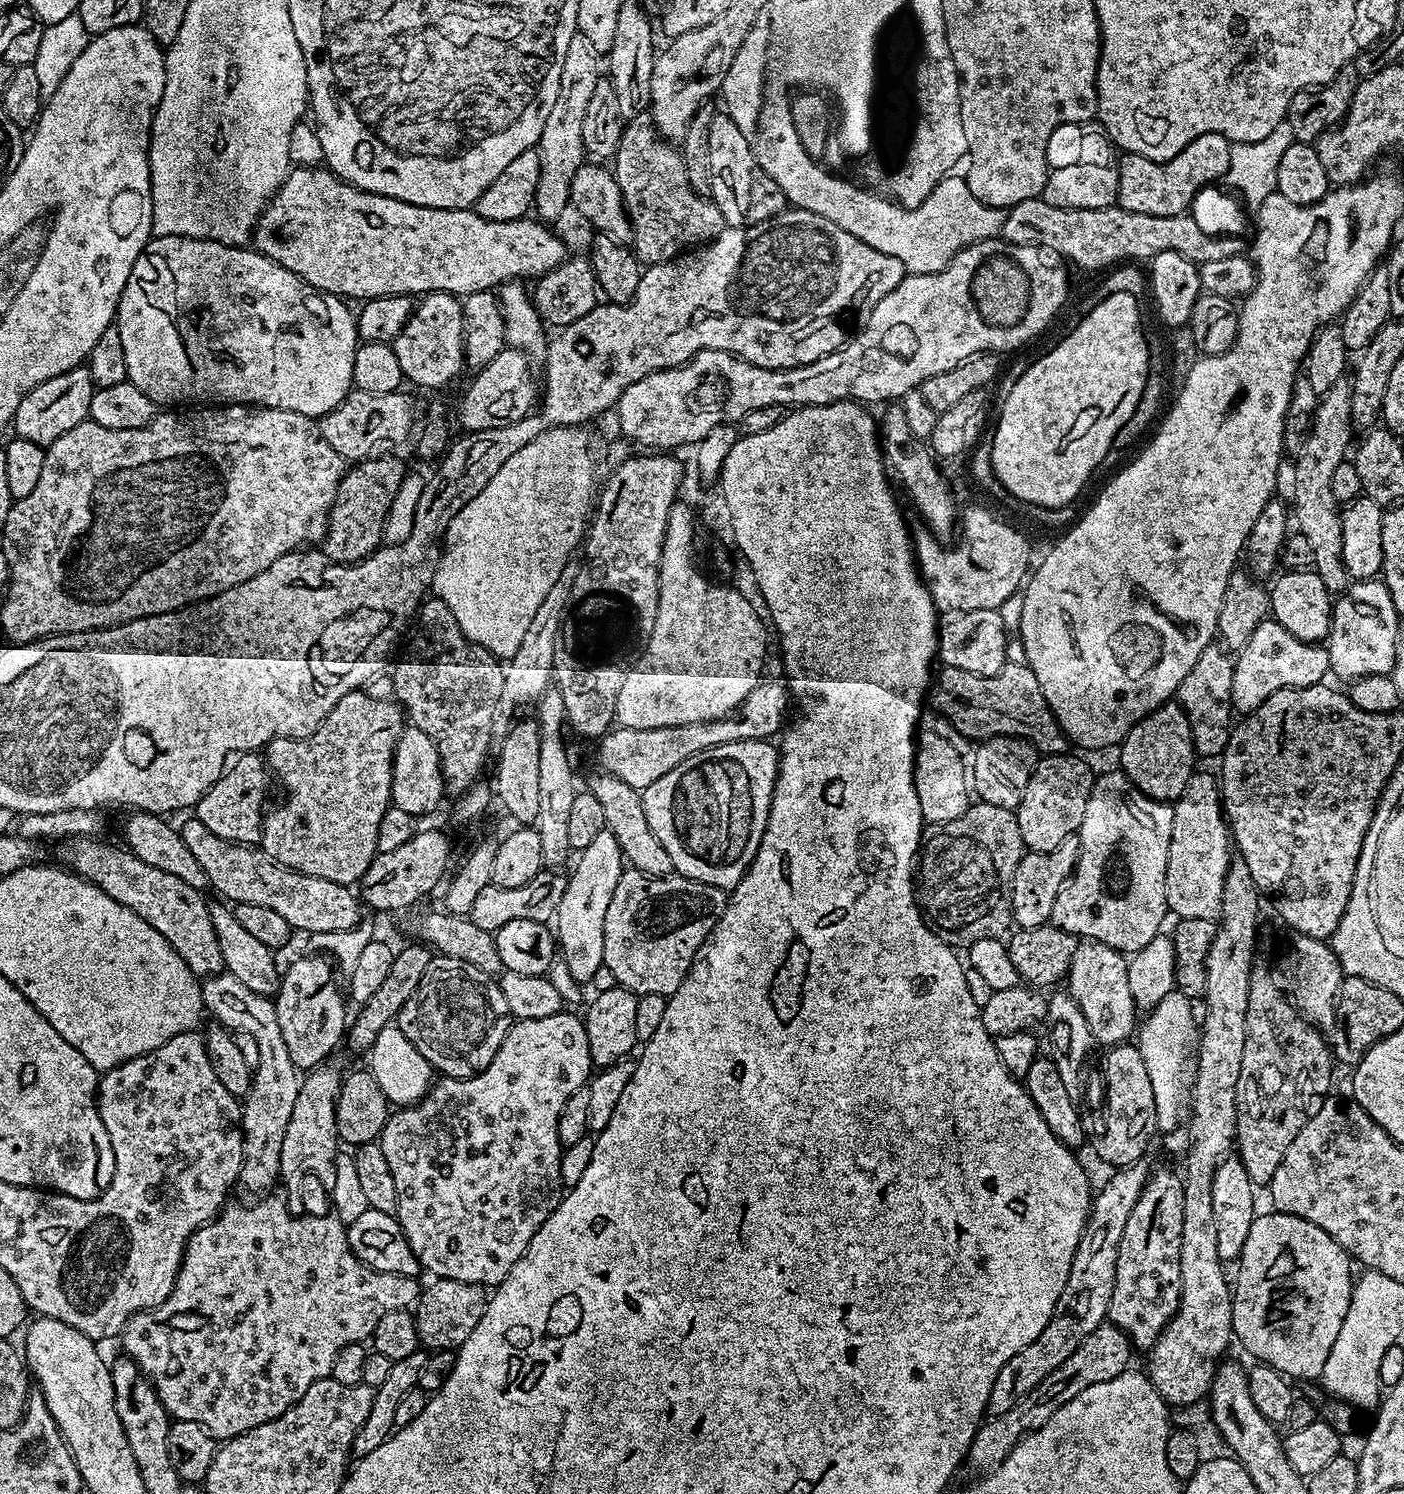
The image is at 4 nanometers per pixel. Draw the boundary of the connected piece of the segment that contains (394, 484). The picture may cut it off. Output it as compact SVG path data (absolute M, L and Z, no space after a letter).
M383 456L353 463L345 471L340 492L328 511L328 530L322 541L324 555L335 563L356 564L381 547L390 502L394 502L394 494L398 494L406 475L406 467L398 457Z

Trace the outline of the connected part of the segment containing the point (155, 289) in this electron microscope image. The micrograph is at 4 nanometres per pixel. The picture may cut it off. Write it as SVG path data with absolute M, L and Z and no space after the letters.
M158 236L148 241L134 262L134 270L130 270L130 278L122 290L120 304L116 308L114 327L118 334L122 334L122 350L126 350L128 380L158 406L188 406L191 405L188 404L191 400L200 400L196 402L211 402L216 406L243 404L257 408L281 408L287 412L319 418L334 410L334 406L346 399L354 388L352 375L358 337L356 317L353 309L350 310L347 306L349 307L341 297L332 296L329 292L320 292L302 278L298 278L298 274L286 270L286 266L266 258L251 247L222 244L219 240Z

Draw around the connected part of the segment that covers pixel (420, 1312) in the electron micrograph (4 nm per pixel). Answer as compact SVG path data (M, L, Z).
M439 1278L431 1282L433 1284L421 1291L420 1299L414 1305L420 1343L428 1350L459 1350L462 1342L470 1338L474 1326L478 1326L484 1317L484 1307L489 1302L485 1285Z

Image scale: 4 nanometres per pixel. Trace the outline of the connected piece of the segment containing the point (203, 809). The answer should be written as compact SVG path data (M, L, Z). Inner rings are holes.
M259 751L241 752L235 760L221 774L218 782L214 782L214 786L210 786L206 794L202 794L202 798L196 803L194 816L202 822L202 826L206 826L206 830L210 830L210 834L218 834L218 838L235 844L256 846L261 843L264 834L264 799L268 796L270 769Z

